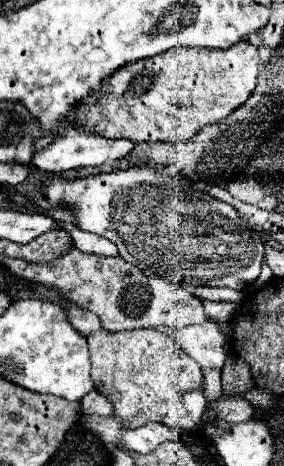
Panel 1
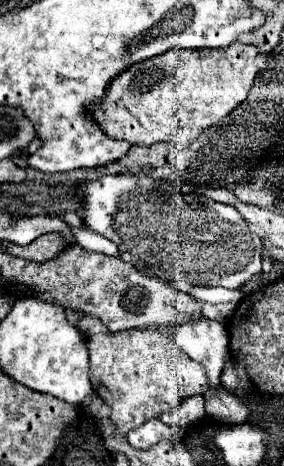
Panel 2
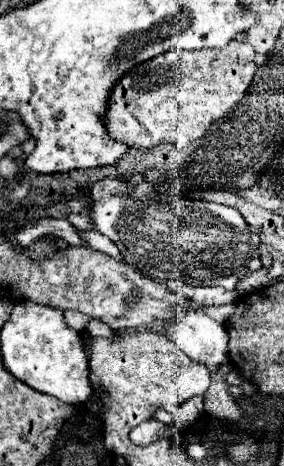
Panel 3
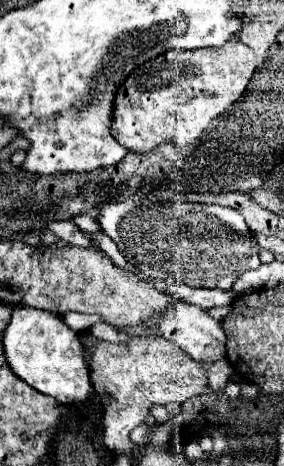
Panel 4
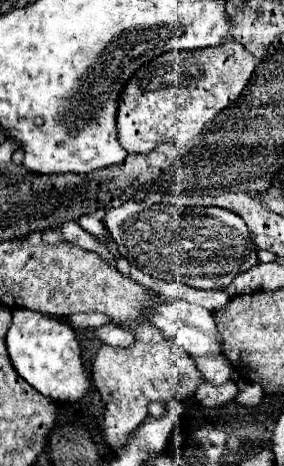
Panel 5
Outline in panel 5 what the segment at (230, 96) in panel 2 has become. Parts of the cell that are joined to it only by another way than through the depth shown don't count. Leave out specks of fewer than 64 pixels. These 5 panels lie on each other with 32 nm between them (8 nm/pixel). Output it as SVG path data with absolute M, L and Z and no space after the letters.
M228 40L226 44L194 52L164 52L156 60L144 64L144 68L140 68L132 76L132 80L126 84L120 96L120 108L118 108L120 144L128 152L140 154L154 150L162 142L174 142L178 146L186 146L190 140L204 140L206 136L212 136L214 120L220 118L226 110L230 110L238 102L256 66L258 60L250 52L246 52L244 46L236 40Z

